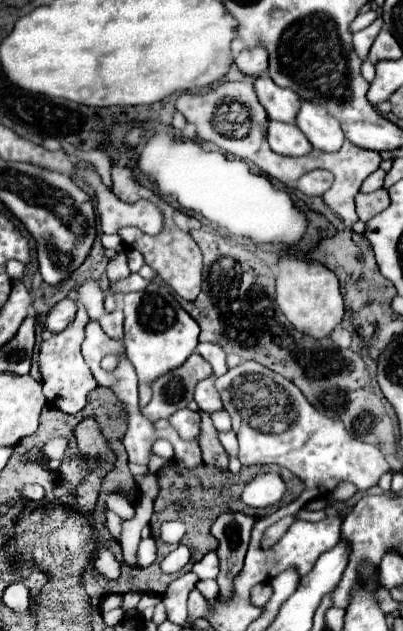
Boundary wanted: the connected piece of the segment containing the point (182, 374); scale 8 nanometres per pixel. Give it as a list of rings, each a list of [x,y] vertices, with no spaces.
[[[194,352],[182,366],[174,368],[174,372],[168,372],[166,376],[154,380],[154,396],[150,404],[142,408],[142,414],[150,422],[170,418],[178,408],[188,406],[194,396],[194,386],[208,376],[212,376],[210,364],[206,364],[206,360]]]

